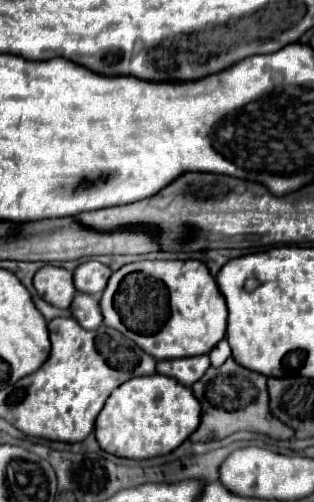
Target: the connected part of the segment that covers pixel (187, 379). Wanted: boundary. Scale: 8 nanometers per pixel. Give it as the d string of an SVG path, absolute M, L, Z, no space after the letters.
M193 356L193 358L157 362L159 374L171 376L185 386L191 386L193 382L197 382L205 374L207 368L209 368L209 356Z

